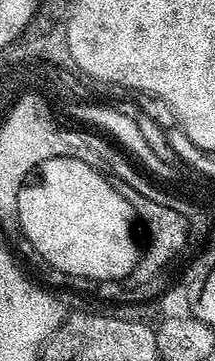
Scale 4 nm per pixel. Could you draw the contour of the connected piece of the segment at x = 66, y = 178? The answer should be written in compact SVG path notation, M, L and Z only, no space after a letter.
M62 156L57 159L46 160L35 172L34 178L24 184L16 198L16 208L20 214L20 224L24 230L24 235L30 241L30 245L34 245L34 249L40 254L40 258L45 264L48 262L54 270L61 271L64 275L73 275L76 279L97 279L101 285L127 280L131 276L128 274L131 271L133 274L137 270L142 254L142 247L141 244L140 247L136 244L136 231L132 228L132 219L134 223L132 204L128 202L127 194L123 190L120 192L118 188L112 187L111 181L113 182L107 174L101 173L88 164L84 164L82 160Z

